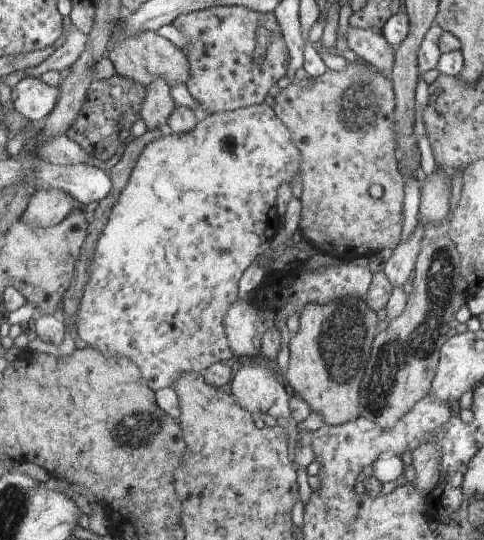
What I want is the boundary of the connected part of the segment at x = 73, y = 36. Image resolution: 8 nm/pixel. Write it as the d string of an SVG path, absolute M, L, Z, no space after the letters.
M73 23L66 29L68 43L55 50L53 54L45 59L39 66L26 69L27 76L39 77L47 70L65 70L79 60L79 56L85 50L85 36Z

